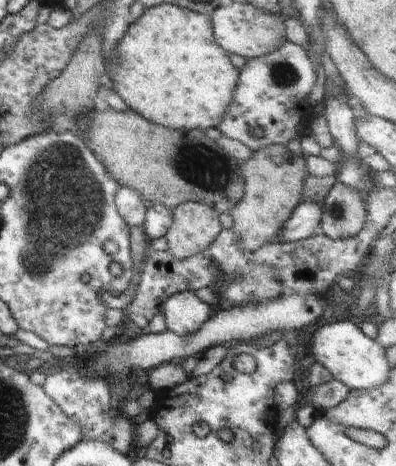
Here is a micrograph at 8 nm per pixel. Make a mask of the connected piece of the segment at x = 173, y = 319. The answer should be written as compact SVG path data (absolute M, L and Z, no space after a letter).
M194 291L173 294L163 302L163 319L167 330L179 335L194 334L213 314L210 305L204 303Z

